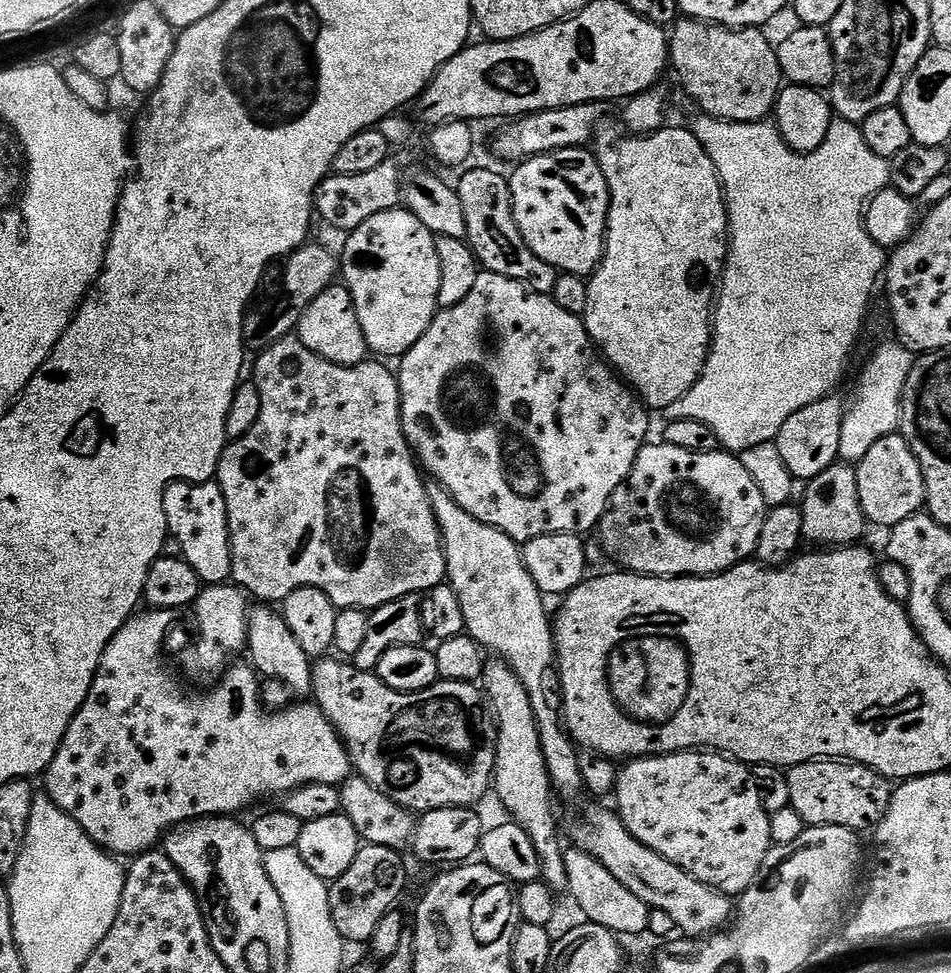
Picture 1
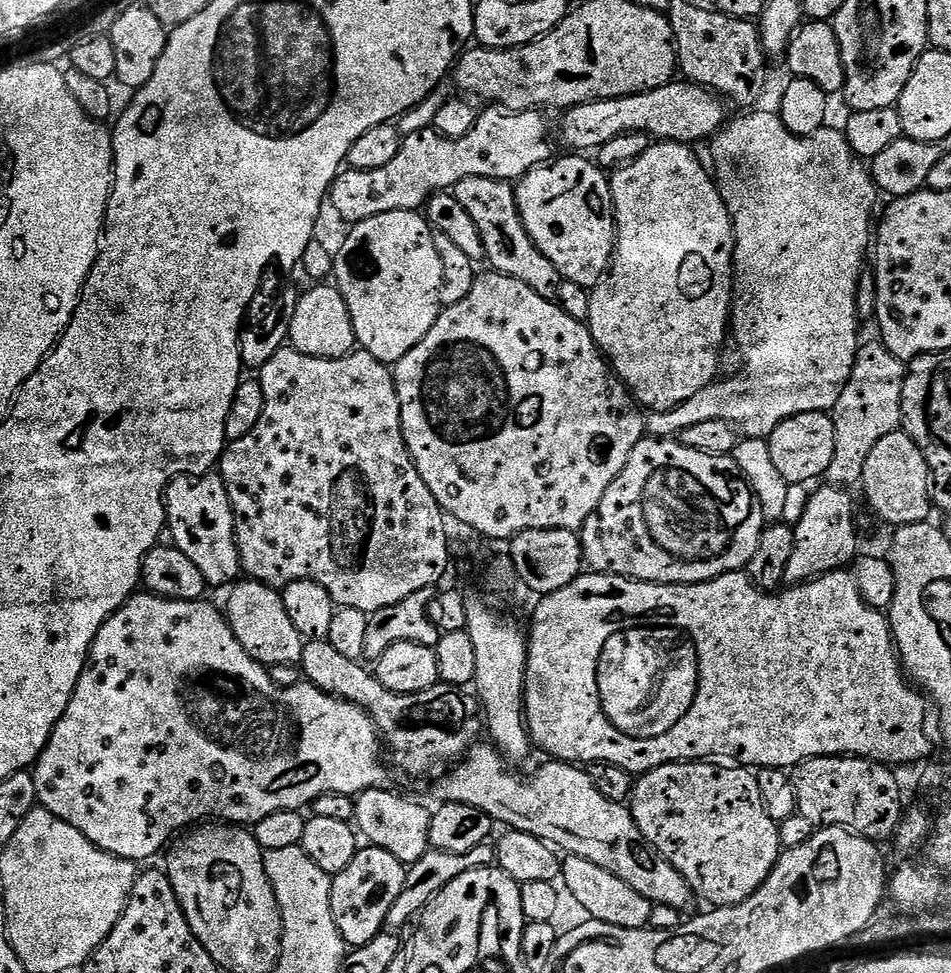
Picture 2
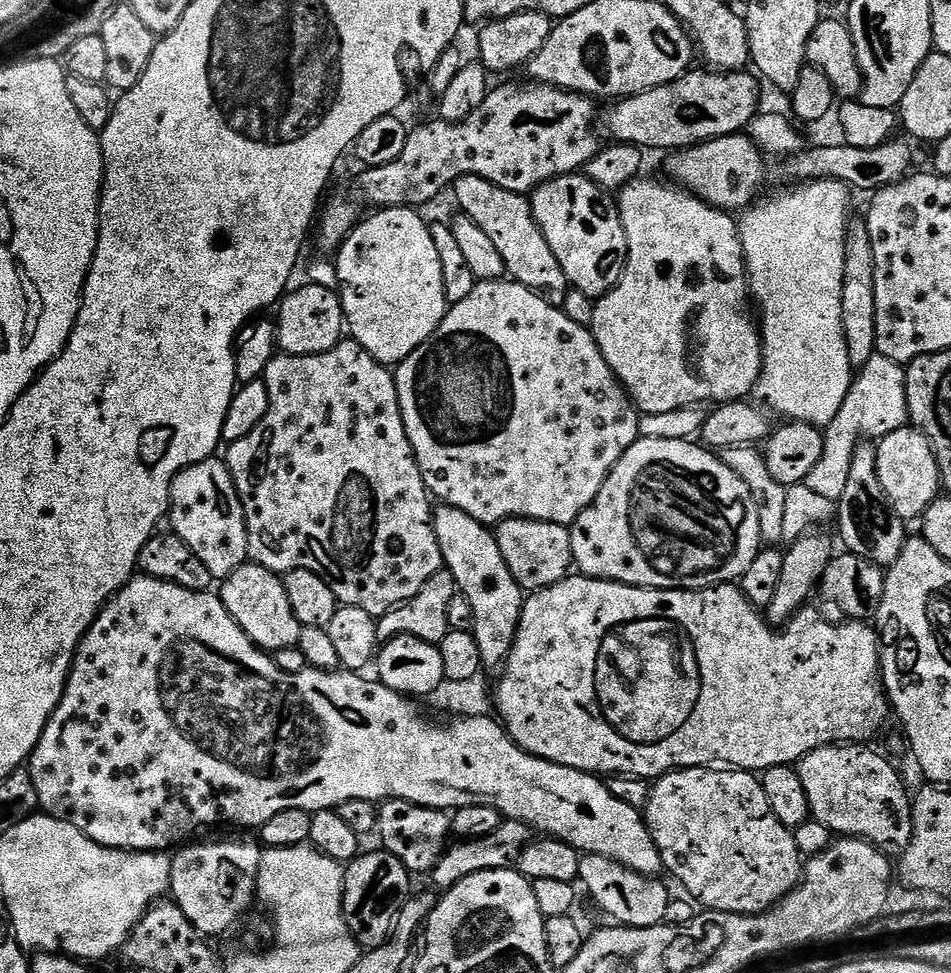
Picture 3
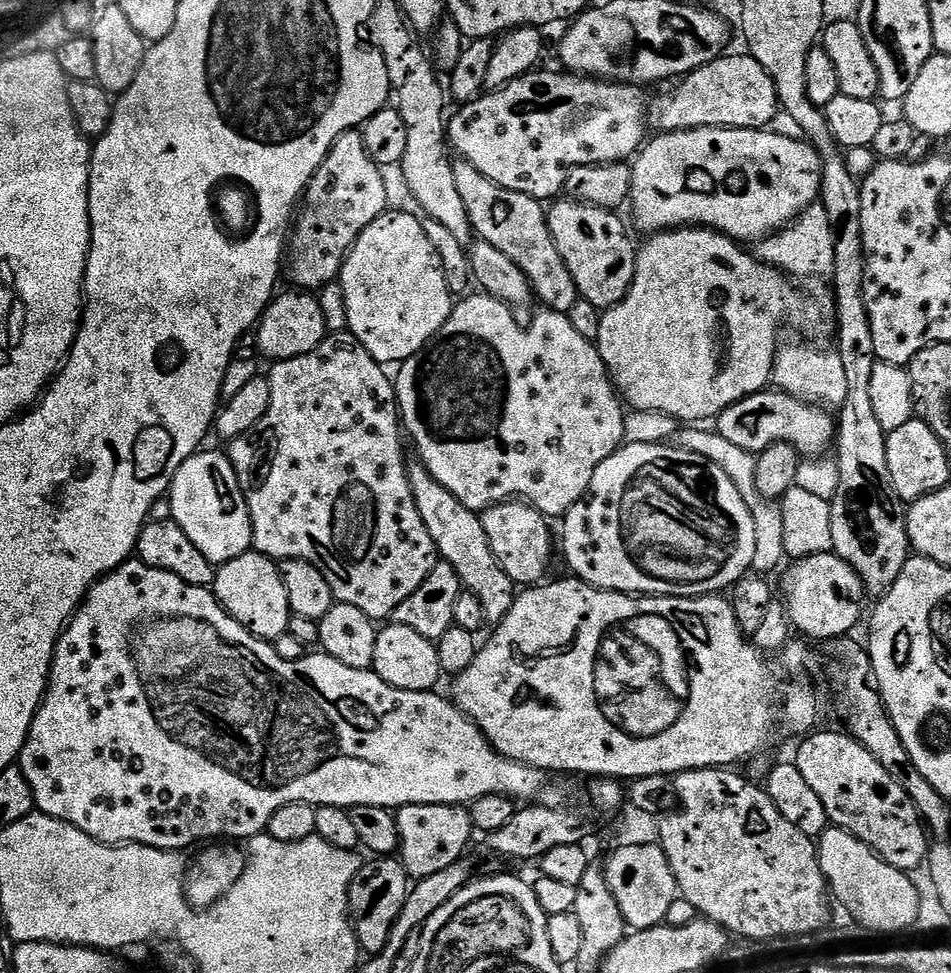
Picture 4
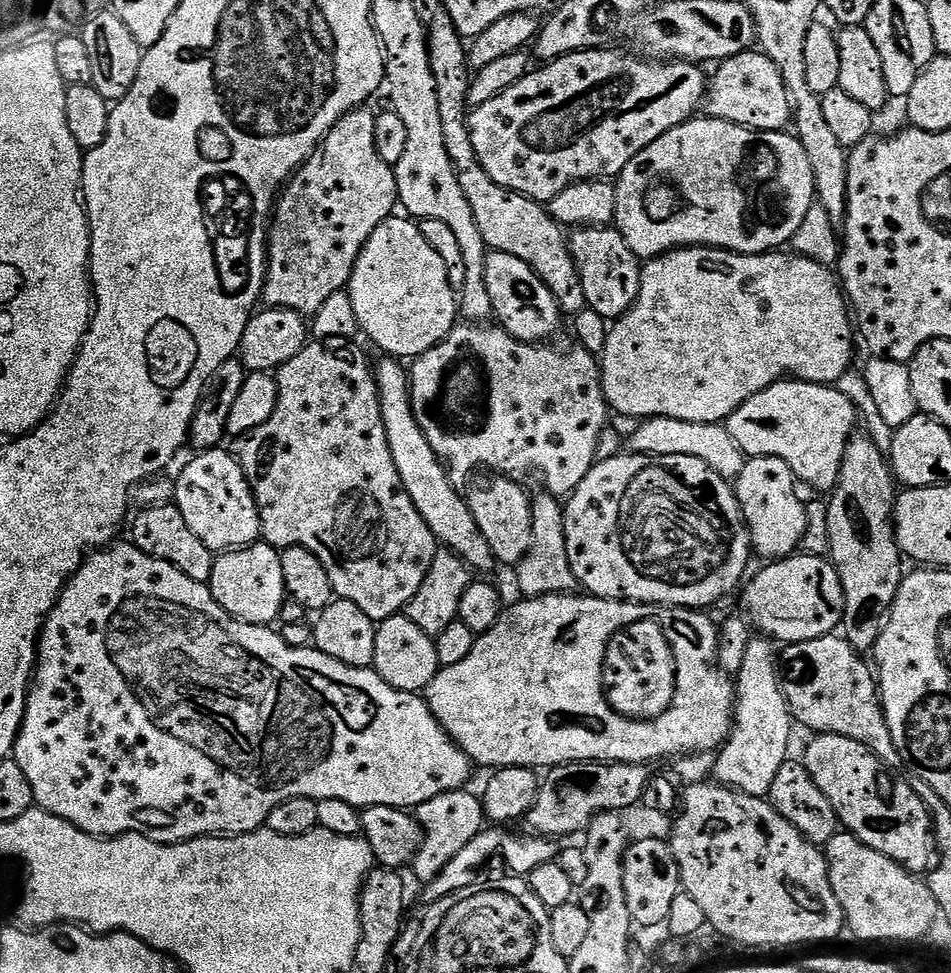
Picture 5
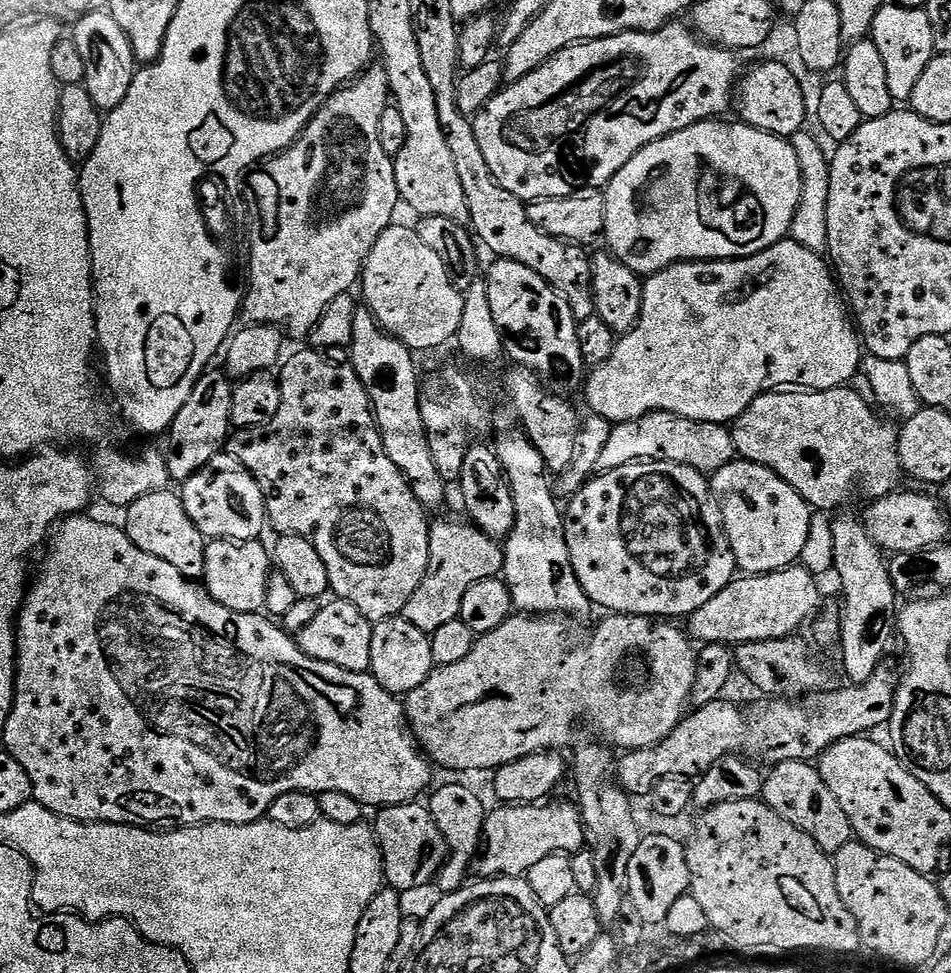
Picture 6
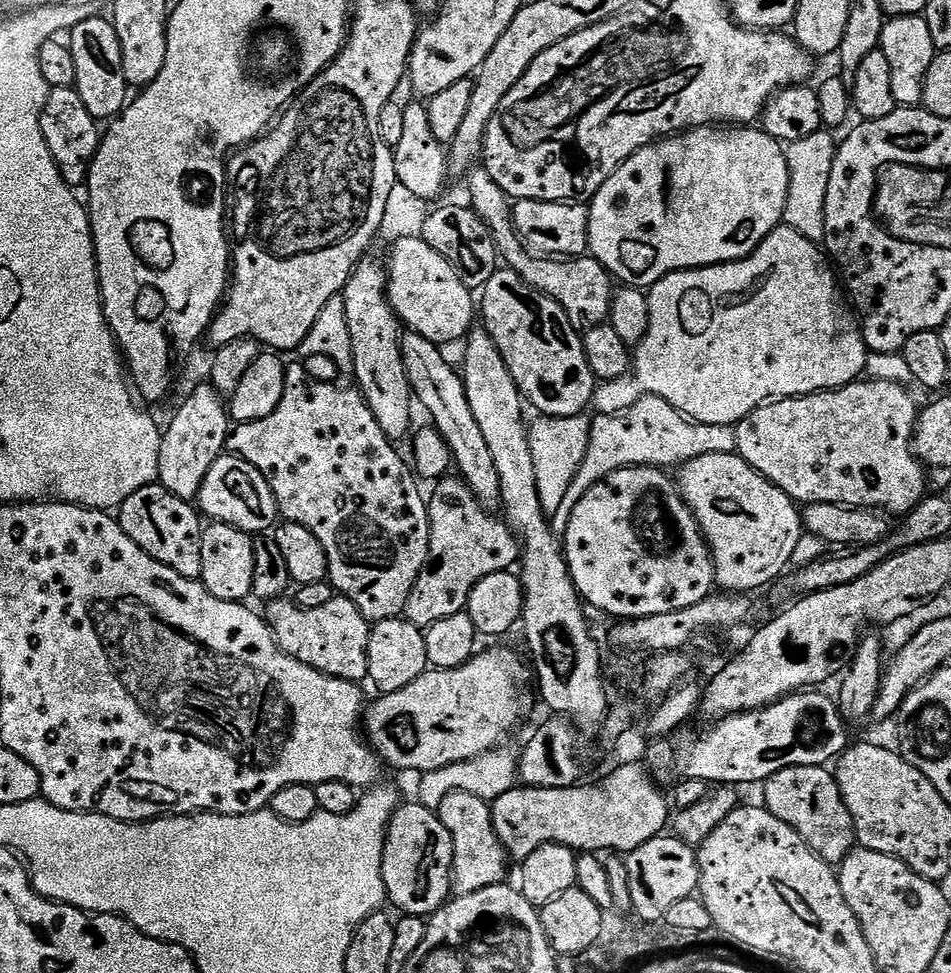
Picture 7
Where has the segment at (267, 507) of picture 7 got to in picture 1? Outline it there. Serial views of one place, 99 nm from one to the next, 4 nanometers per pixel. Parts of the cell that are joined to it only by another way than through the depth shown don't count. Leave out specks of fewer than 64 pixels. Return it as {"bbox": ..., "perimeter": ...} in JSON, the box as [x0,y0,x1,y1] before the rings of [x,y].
{"bbox":[164,479,232,586],"perimeter":[[[215,479],[206,481],[205,484],[185,484],[177,482],[168,485],[164,490],[164,509],[166,522],[171,539],[176,540],[179,555],[198,574],[201,585],[215,586],[228,584],[232,575],[232,555],[230,554],[230,530],[226,518],[226,498],[222,498],[222,490]]]}

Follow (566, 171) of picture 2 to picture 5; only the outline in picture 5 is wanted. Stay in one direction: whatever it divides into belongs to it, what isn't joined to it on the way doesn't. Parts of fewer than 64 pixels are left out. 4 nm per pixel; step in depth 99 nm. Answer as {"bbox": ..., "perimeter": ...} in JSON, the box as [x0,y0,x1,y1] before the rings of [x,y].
{"bbox":[568,226,640,322],"perimeter":[[[589,226],[577,228],[571,233],[568,249],[572,252],[582,278],[582,291],[586,293],[586,305],[602,318],[615,322],[625,316],[634,306],[640,289],[640,257],[626,246],[626,238],[612,226]]]}

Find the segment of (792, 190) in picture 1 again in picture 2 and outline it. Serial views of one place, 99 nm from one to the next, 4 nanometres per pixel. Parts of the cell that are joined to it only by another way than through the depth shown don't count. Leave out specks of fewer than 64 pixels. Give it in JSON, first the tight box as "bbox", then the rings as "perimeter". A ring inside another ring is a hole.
{"bbox":[646,110,878,526],"perimeter":[[[760,110],[740,114],[744,116],[738,117],[737,120],[729,119],[710,141],[712,160],[716,163],[714,179],[720,186],[720,196],[726,202],[728,212],[732,216],[732,229],[736,235],[736,249],[732,259],[734,279],[732,281],[730,336],[733,341],[736,339],[736,348],[740,351],[741,358],[744,359],[744,372],[738,373],[737,376],[726,377],[727,375],[725,375],[723,378],[717,379],[710,386],[698,390],[698,394],[694,394],[694,398],[682,402],[676,408],[671,408],[665,412],[652,412],[646,420],[646,432],[652,438],[676,438],[690,426],[698,426],[698,422],[718,422],[721,420],[733,425],[735,431],[741,437],[749,436],[749,440],[741,439],[731,457],[736,461],[736,471],[744,477],[745,482],[751,486],[752,493],[756,495],[765,521],[783,521],[783,523],[795,526],[802,518],[802,514],[806,514],[810,495],[809,485],[788,485],[782,478],[782,474],[778,474],[778,470],[774,467],[774,458],[770,458],[770,446],[765,438],[786,418],[794,418],[798,414],[810,414],[811,412],[831,413],[833,406],[838,402],[838,398],[842,398],[842,390],[846,386],[846,382],[850,382],[850,374],[854,370],[854,358],[862,343],[862,337],[860,337],[862,321],[858,314],[858,290],[860,289],[860,277],[865,275],[866,272],[864,259],[867,256],[869,259],[870,245],[874,240],[872,207],[876,204],[878,189],[875,181],[872,180],[869,165],[852,151],[852,143],[844,137],[844,133],[839,127],[825,126],[812,136],[795,136],[790,130],[786,130],[782,118],[775,111],[756,111]],[[752,164],[760,164],[760,176],[752,176]]]}

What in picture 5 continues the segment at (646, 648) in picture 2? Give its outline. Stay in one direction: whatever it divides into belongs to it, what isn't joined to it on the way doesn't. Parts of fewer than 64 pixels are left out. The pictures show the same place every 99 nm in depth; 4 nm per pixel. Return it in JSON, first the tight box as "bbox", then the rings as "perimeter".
{"bbox":[603,620,676,719],"perimeter":[[[640,620],[611,639],[604,656],[603,686],[608,705],[628,719],[656,719],[669,708],[676,689],[675,660],[659,621]]]}

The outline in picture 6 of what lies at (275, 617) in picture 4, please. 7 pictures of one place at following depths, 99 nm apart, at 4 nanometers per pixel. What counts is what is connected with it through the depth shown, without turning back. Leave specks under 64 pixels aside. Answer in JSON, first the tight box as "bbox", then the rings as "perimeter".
{"bbox":[203,540,274,613],"perimeter":[[[208,540],[203,587],[222,606],[235,612],[259,613],[266,602],[268,577],[274,571],[274,560],[260,540]]]}

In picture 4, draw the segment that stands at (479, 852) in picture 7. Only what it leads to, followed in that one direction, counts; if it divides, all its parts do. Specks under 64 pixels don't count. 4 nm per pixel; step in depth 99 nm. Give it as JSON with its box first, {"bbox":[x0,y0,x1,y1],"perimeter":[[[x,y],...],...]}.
{"bbox":[395,804,474,881],"perimeter":[[[407,804],[395,809],[400,842],[398,859],[413,881],[430,878],[438,870],[446,870],[465,855],[465,848],[474,837],[472,814],[467,807],[454,804]]]}

